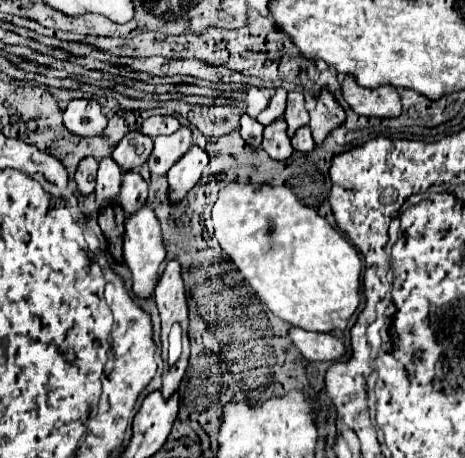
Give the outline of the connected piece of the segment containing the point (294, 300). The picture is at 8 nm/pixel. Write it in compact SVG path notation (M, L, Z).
M231 182L227 184L221 192L219 192L219 198L213 206L213 228L215 228L215 238L219 240L221 248L225 250L225 254L231 258L231 262L237 266L237 270L241 272L241 276L251 284L251 288L255 290L255 294L259 296L259 300L281 320L285 320L287 324L291 326L297 326L297 328L303 328L303 330L309 330L309 332L333 332L335 330L335 318L339 320L349 320L355 310L359 308L361 304L361 258L359 258L359 252L355 246L351 246L351 242L339 234L323 216L319 216L313 208L307 208L303 206L295 194L285 188L285 186L267 186L267 184L239 184L239 182Z

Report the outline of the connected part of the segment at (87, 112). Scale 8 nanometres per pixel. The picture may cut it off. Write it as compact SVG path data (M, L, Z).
M71 100L63 114L63 124L77 136L101 136L107 118L97 100Z

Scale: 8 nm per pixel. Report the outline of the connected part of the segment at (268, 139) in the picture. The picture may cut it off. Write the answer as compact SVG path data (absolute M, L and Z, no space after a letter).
M279 118L277 122L269 124L263 132L263 144L261 148L273 158L273 160L279 160L279 162L285 162L291 154L293 154L293 148L291 148L291 140L287 136L287 124L283 118Z

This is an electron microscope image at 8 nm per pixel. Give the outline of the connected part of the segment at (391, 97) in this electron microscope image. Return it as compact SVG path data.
M343 76L341 92L351 110L361 116L397 118L401 114L401 98L393 86L379 86L371 90L355 84L351 76Z

